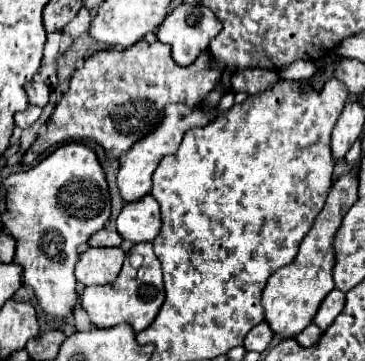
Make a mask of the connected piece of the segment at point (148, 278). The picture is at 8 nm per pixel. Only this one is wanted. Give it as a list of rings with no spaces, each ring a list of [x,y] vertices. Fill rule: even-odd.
[[[137,243],[127,253],[123,269],[113,283],[99,287],[85,287],[81,297],[81,307],[89,313],[91,323],[95,327],[107,329],[119,323],[127,323],[131,325],[131,329],[135,329],[135,333],[141,333],[153,323],[163,301],[165,301],[163,271],[157,255],[153,253],[153,243]]]

